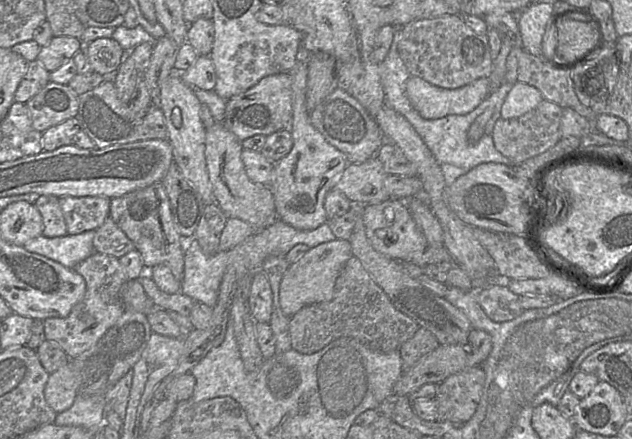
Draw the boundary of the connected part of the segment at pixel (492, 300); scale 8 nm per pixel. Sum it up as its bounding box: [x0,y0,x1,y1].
[478,286,523,322]

